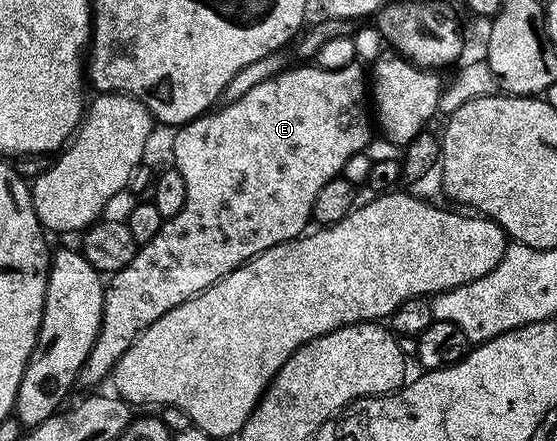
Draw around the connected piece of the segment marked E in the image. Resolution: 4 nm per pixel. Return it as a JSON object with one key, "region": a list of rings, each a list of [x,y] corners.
{"region":[[[301,63],[297,66],[299,66],[298,69],[278,71],[266,81],[256,83],[255,87],[251,87],[241,99],[231,103],[230,106],[202,113],[200,117],[196,117],[194,121],[188,121],[174,132],[177,134],[173,137],[172,164],[179,171],[179,175],[183,175],[183,183],[187,183],[187,203],[183,203],[183,211],[179,211],[179,215],[168,218],[161,224],[159,235],[155,235],[155,239],[151,239],[151,243],[138,248],[131,263],[108,278],[105,285],[99,335],[95,339],[95,347],[91,347],[91,355],[87,355],[81,368],[79,381],[82,386],[84,384],[97,385],[104,377],[106,380],[119,363],[119,359],[123,359],[123,351],[127,351],[127,347],[131,347],[134,339],[144,329],[151,327],[151,323],[155,323],[155,319],[159,319],[167,311],[179,307],[179,303],[199,295],[204,289],[211,287],[216,281],[223,279],[240,265],[246,265],[252,257],[257,257],[268,248],[275,247],[276,244],[287,243],[302,236],[310,228],[308,225],[311,225],[313,221],[313,208],[315,207],[315,199],[319,196],[319,190],[327,183],[331,183],[331,179],[335,179],[340,174],[347,159],[351,159],[351,155],[366,152],[369,142],[375,137],[375,125],[371,120],[371,105],[367,100],[366,70],[364,73],[360,69],[362,66],[357,63],[343,67],[339,71],[327,71],[313,63]]]}

